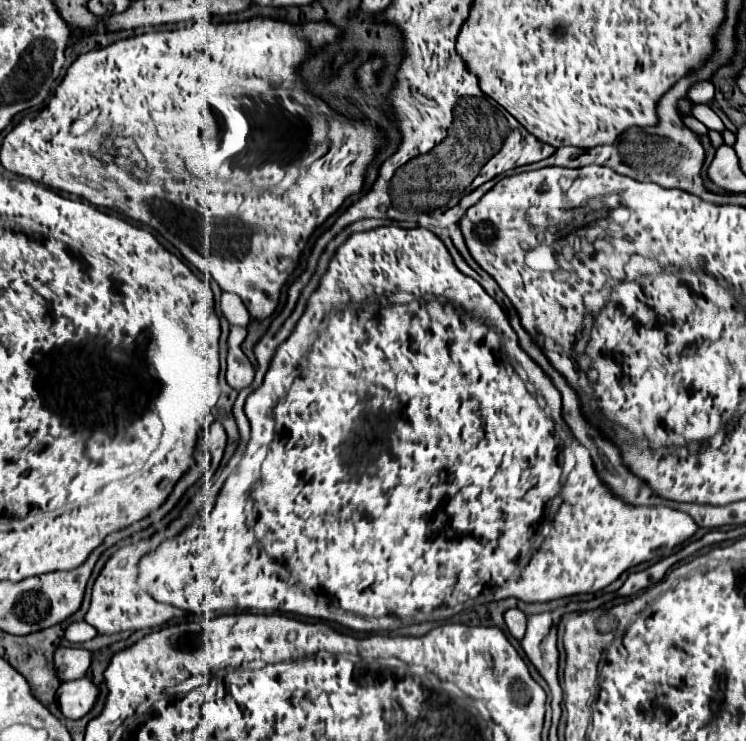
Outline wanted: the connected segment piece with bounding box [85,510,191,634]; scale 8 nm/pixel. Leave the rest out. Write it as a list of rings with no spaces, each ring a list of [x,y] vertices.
[[[187,510],[181,514],[179,520],[175,520],[167,530],[151,536],[149,540],[141,540],[137,544],[129,544],[123,546],[121,550],[117,550],[109,562],[105,564],[105,568],[101,570],[101,574],[97,576],[95,584],[93,584],[93,596],[91,596],[91,608],[85,616],[85,622],[89,622],[99,634],[115,634],[115,632],[123,632],[123,630],[141,630],[141,628],[151,628],[151,626],[161,626],[165,622],[169,622],[171,618],[177,616],[185,616],[183,610],[177,610],[175,606],[169,604],[159,604],[157,600],[153,600],[151,594],[147,594],[139,584],[137,584],[137,564],[139,560],[153,552],[161,542],[165,542],[167,538],[177,536],[183,528],[187,528],[191,524],[191,518],[187,518]]]

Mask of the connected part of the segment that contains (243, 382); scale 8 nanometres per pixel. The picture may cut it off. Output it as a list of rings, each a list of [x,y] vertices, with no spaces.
[[[231,348],[231,352],[227,354],[226,362],[226,381],[231,388],[241,390],[253,382],[255,368],[249,364],[249,360],[242,350],[239,352],[239,348]]]

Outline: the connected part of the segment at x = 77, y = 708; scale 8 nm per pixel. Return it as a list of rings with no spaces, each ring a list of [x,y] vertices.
[[[89,678],[63,682],[57,692],[59,708],[63,716],[71,720],[83,718],[93,708],[97,696],[99,696],[99,688]]]

